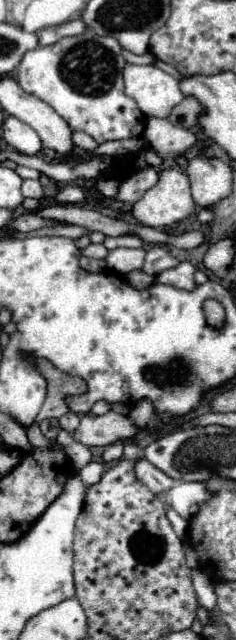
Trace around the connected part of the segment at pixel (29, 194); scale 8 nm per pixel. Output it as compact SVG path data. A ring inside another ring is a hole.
M24 180L22 182L22 196L24 198L36 198L36 200L40 200L44 196L40 182L38 180Z

